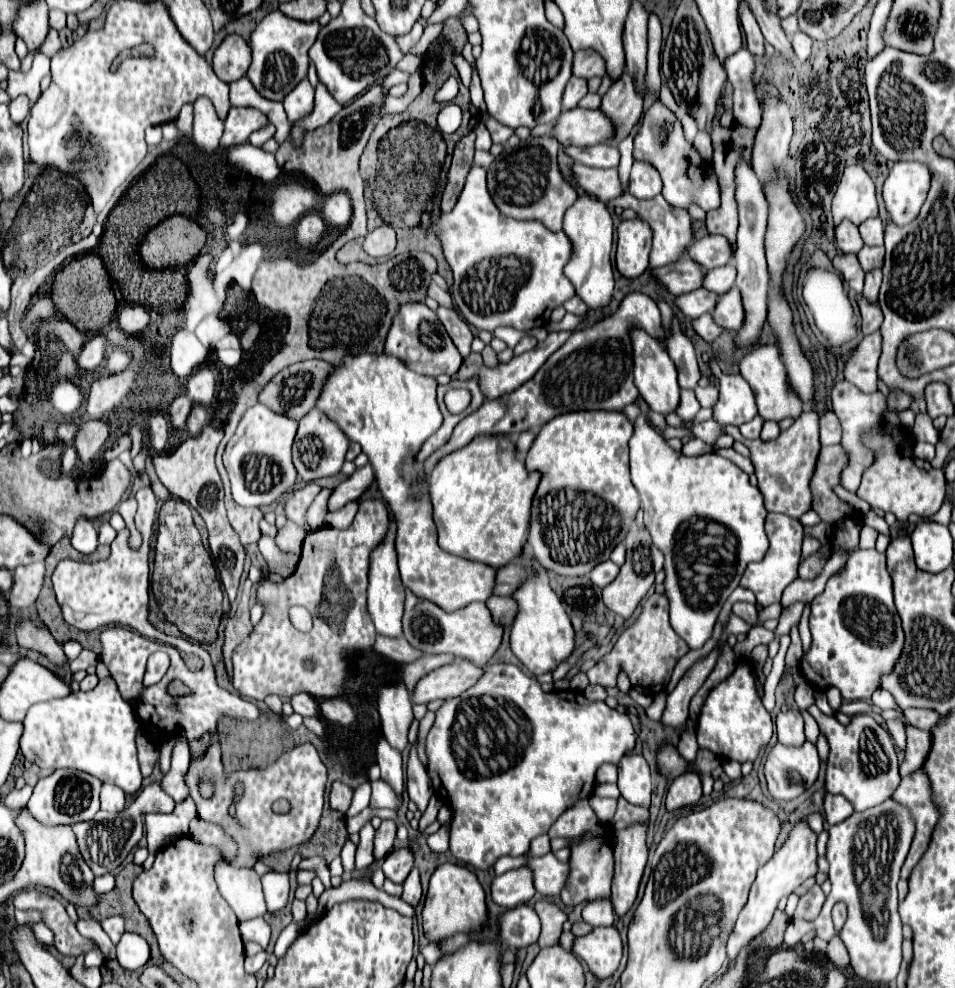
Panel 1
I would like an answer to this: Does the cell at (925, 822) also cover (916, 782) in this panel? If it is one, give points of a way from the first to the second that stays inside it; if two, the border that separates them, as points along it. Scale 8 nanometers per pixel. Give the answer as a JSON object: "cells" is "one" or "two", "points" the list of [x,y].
{"cells":"one","points":[[928,809]]}

